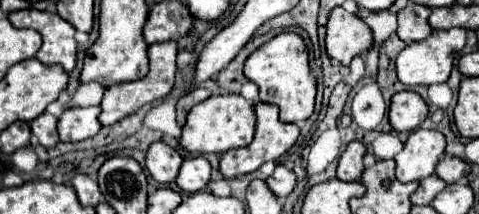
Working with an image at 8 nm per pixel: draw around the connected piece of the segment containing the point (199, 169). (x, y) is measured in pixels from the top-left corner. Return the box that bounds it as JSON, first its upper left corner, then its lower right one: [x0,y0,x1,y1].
[177,157,211,193]

